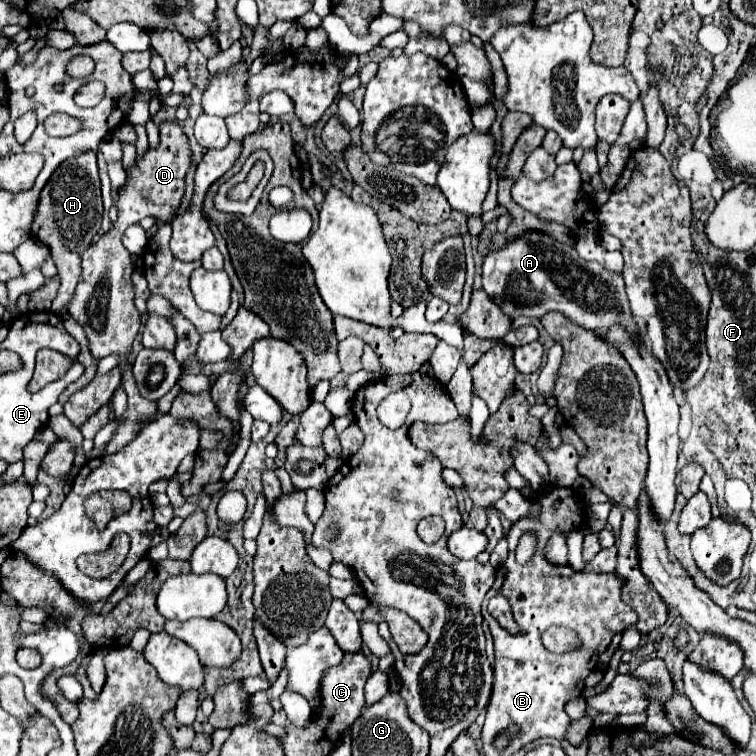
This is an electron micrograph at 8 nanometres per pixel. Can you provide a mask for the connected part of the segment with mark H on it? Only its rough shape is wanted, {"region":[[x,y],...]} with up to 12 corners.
{"region":[[95,152],[45,184],[31,236],[49,246],[59,313],[81,278],[103,202]]}

